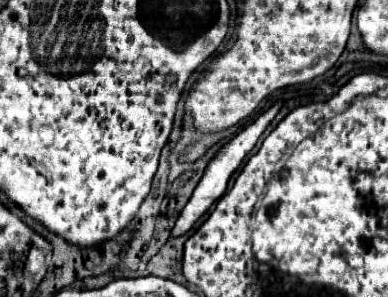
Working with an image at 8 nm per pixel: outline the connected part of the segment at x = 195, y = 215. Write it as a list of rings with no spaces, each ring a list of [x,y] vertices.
[[[276,102],[272,108],[268,108],[264,114],[260,114],[260,116],[258,116],[254,122],[250,122],[248,126],[244,126],[242,132],[238,132],[238,134],[228,142],[228,144],[224,144],[224,146],[216,152],[216,156],[208,162],[208,166],[206,166],[206,170],[204,170],[204,176],[202,176],[202,180],[198,182],[198,186],[196,186],[192,198],[190,198],[188,204],[184,206],[182,214],[178,216],[174,228],[172,228],[172,232],[170,232],[172,238],[174,238],[174,236],[182,236],[182,234],[186,234],[186,232],[194,226],[194,222],[196,222],[196,220],[198,220],[198,218],[200,218],[200,216],[210,208],[210,204],[216,202],[216,200],[226,192],[226,186],[228,186],[228,180],[230,180],[232,172],[240,166],[240,162],[244,160],[244,156],[254,148],[254,144],[258,142],[260,134],[266,130],[266,126],[268,126],[268,124],[272,122],[272,118],[278,114],[280,106],[282,106],[282,102]]]

